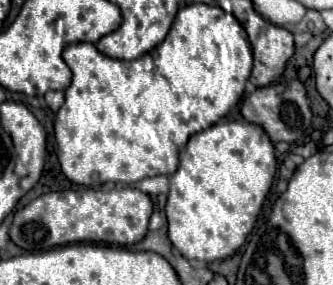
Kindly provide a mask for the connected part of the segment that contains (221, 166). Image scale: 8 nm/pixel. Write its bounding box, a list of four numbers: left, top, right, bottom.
[166,119,276,261]

